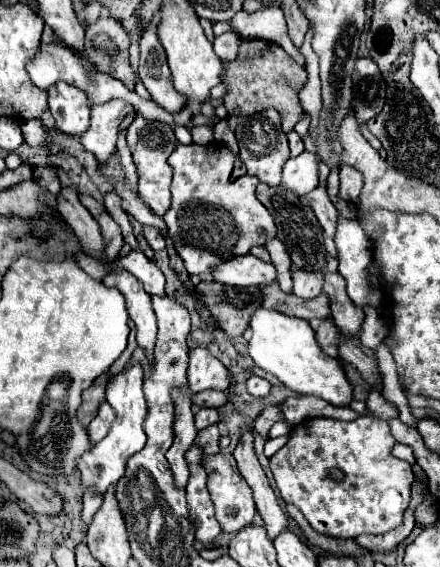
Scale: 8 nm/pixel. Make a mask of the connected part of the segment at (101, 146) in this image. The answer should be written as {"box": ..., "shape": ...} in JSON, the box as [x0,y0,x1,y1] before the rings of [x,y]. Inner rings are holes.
{"box":[79,100,137,162],"shape":[[[109,100],[105,104],[97,104],[91,108],[91,126],[89,130],[79,136],[81,144],[95,154],[97,160],[105,162],[113,152],[117,144],[119,124],[129,114],[137,114],[135,106],[123,100]]]}

